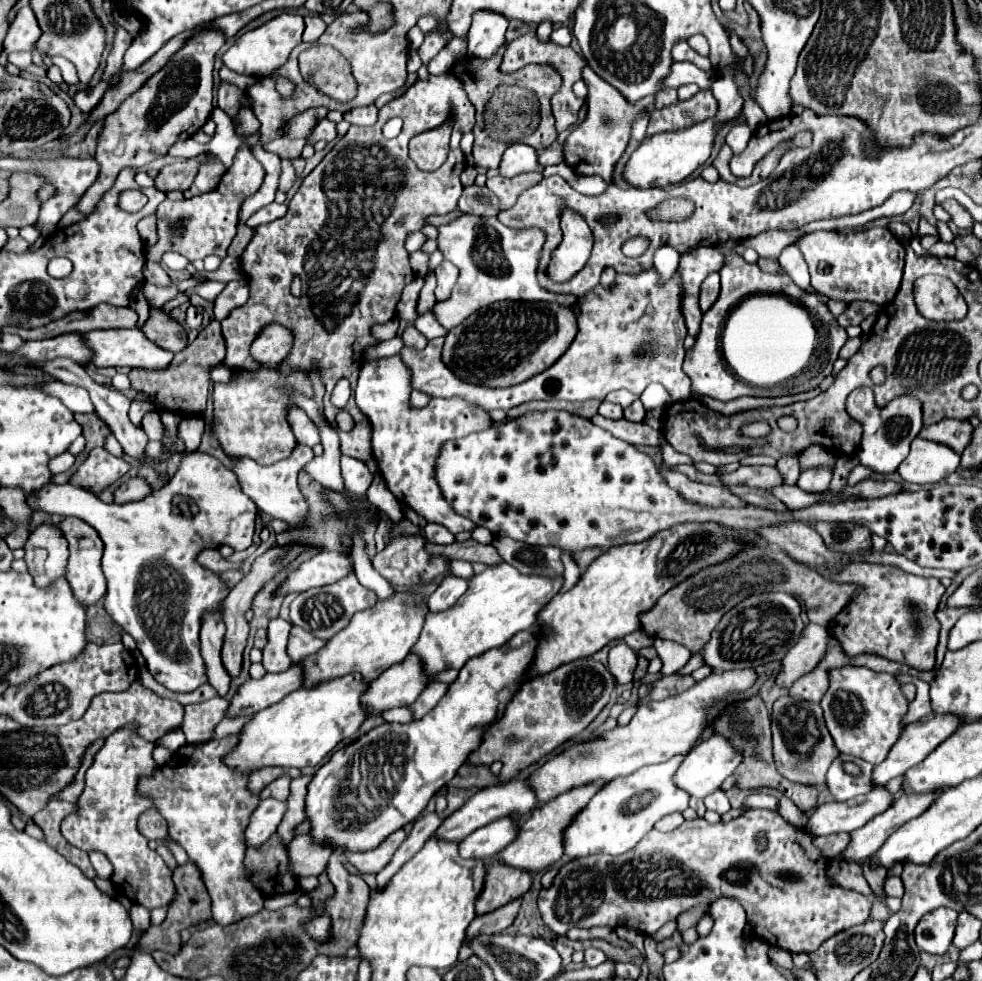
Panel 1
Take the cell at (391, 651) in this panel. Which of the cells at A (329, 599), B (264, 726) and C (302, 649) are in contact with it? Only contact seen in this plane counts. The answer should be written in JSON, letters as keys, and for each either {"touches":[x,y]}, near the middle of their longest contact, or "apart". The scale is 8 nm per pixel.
{"A":{"touches":[350,621]},"B":{"touches":[335,678]},"C":{"touches":[312,653]}}

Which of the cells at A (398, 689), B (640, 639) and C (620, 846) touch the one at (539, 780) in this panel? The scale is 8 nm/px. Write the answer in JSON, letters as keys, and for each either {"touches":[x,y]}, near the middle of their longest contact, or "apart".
{"A":"apart","B":"apart","C":{"touches":[643,766]}}

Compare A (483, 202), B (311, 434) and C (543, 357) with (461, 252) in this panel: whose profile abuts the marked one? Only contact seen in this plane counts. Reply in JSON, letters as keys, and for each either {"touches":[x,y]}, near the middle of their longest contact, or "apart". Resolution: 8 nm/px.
{"A":{"touches":[479,215]},"B":"apart","C":{"touches":[509,300]}}

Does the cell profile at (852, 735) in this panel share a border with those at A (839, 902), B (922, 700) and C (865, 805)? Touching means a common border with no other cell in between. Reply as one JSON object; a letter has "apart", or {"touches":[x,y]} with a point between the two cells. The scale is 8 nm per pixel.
{"A":"apart","B":{"touches":[904,715]},"C":"apart"}

